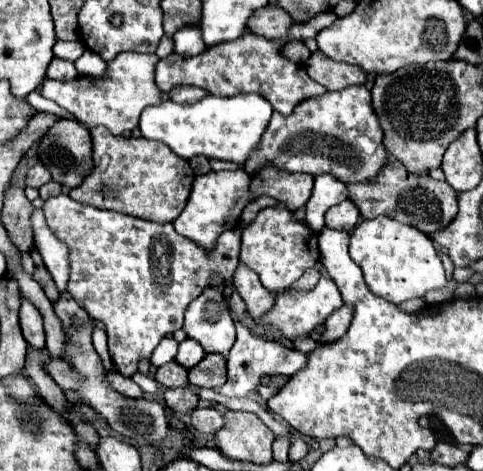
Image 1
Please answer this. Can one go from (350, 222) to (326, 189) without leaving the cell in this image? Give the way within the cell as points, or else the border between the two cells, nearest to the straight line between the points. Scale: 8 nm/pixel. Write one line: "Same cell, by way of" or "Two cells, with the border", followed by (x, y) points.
Two cells, with the border (325, 227), (324, 217), (325, 214), (329, 211), (329, 208), (332, 208), (337, 204), (341, 204), (341, 202), (344, 202), (346, 199), (348, 199)

